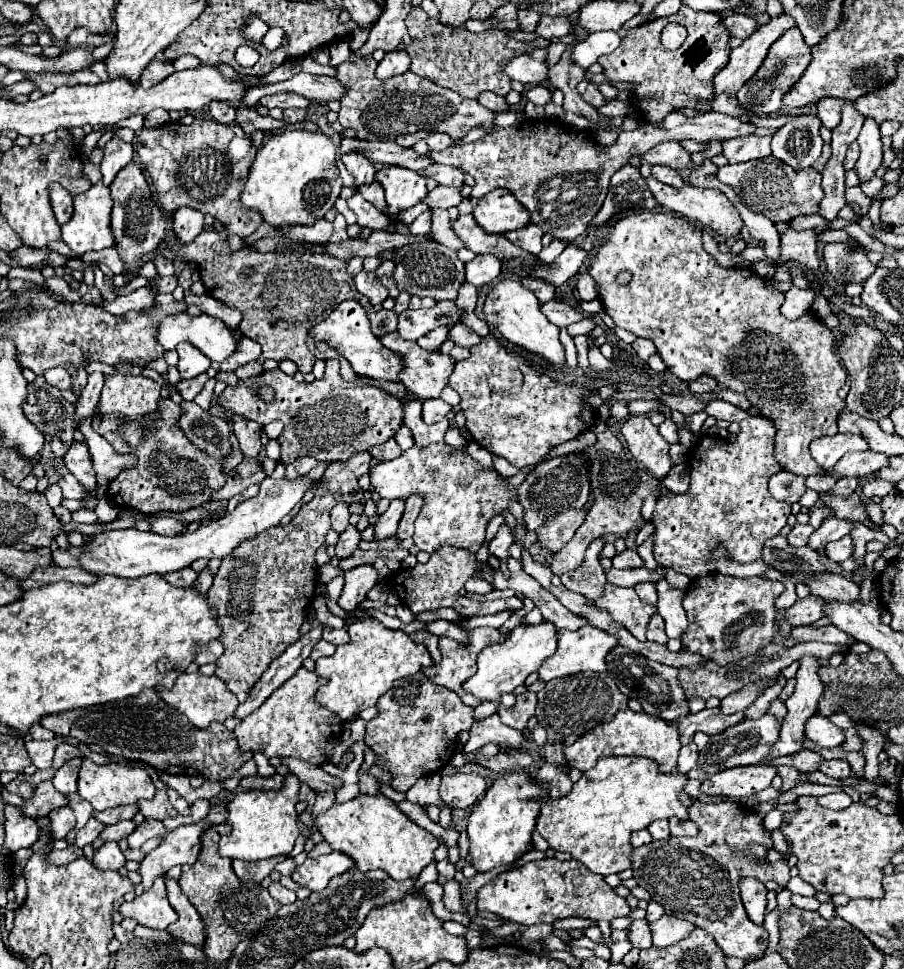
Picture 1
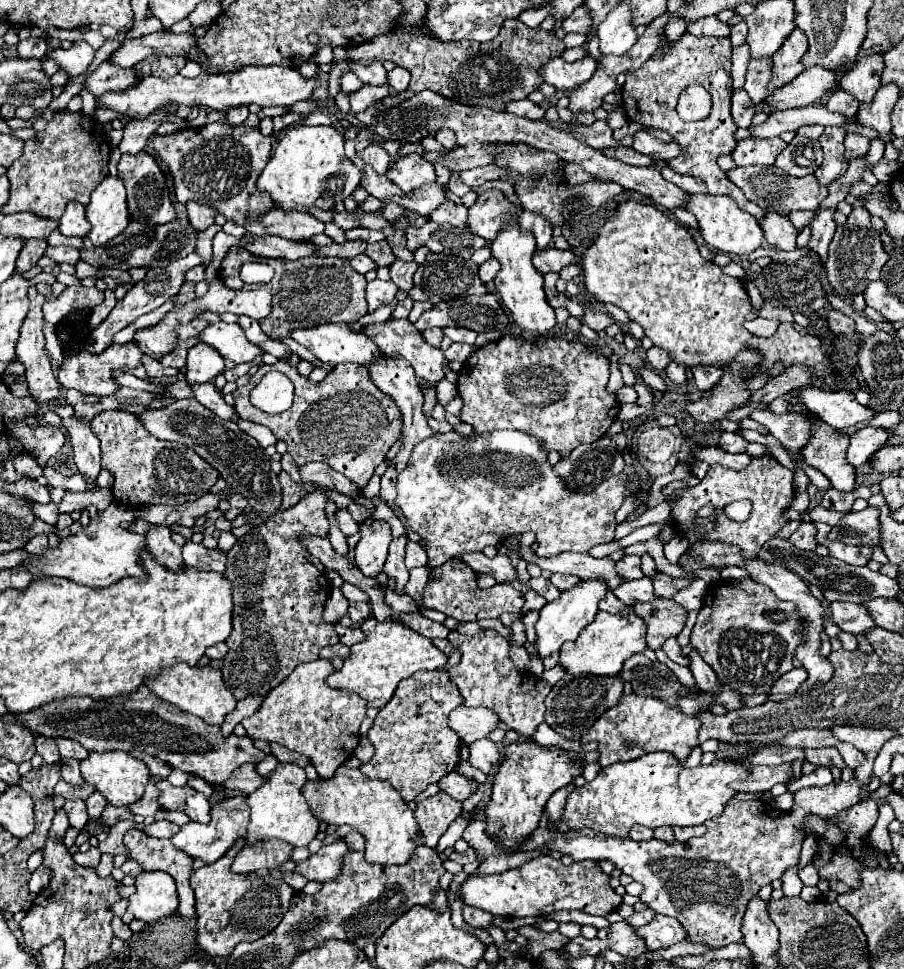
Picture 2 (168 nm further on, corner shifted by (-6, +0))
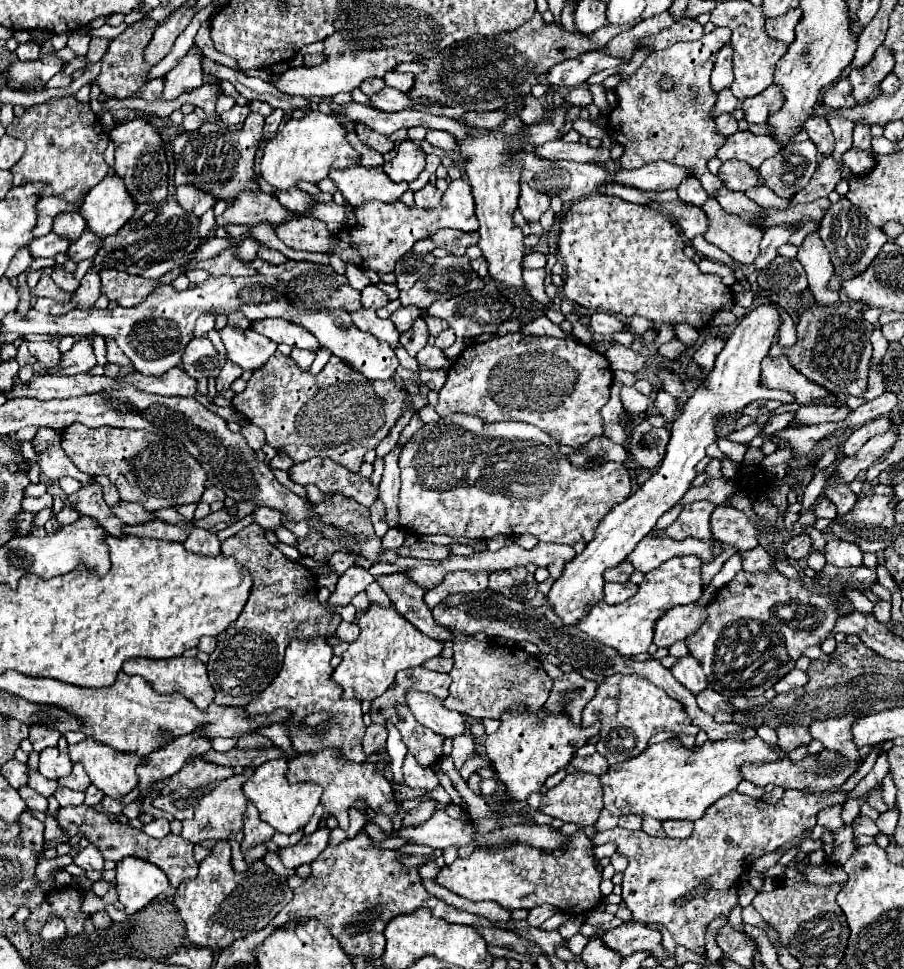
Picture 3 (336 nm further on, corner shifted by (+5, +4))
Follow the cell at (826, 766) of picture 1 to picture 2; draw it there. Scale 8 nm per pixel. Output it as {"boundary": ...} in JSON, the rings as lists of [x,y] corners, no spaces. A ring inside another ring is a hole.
{"boundary":[[[806,748],[804,756],[808,762],[816,764],[816,766],[838,766],[840,770],[846,766],[844,760],[840,758],[840,752],[836,748]]]}

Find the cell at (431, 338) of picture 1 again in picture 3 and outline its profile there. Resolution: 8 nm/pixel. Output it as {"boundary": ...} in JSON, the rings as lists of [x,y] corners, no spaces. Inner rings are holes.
{"boundary":[[[417,318],[413,326],[401,334],[401,344],[409,352],[409,356],[415,356],[427,344],[427,338],[429,338],[429,330],[427,330],[425,320]]]}

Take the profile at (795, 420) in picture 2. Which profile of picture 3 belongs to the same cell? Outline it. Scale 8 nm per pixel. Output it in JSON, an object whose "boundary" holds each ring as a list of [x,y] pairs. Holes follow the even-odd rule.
{"boundary":[[[799,406],[793,412],[793,420],[805,426],[821,422],[837,422],[849,414],[849,408],[843,406]]]}

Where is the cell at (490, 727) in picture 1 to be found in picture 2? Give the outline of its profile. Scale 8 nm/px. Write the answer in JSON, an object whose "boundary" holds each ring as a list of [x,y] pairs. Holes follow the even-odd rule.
{"boundary":[[[458,706],[448,716],[448,728],[454,730],[462,742],[472,744],[474,740],[486,738],[490,730],[500,726],[500,718],[492,710]]]}

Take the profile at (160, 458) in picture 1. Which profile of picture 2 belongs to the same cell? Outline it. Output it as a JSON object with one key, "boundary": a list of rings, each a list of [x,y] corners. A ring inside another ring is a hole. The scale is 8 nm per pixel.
{"boundary":[[[110,410],[98,414],[92,422],[92,432],[100,440],[102,468],[114,474],[114,498],[126,506],[134,504],[180,504],[196,500],[210,492],[218,474],[204,462],[194,450],[180,446],[178,442],[162,442],[148,434],[140,420],[122,410]]]}

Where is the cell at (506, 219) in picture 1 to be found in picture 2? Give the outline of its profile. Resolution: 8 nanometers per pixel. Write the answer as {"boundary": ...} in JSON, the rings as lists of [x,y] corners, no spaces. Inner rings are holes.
{"boundary":[[[496,188],[478,194],[478,200],[468,212],[466,226],[472,230],[472,234],[482,236],[486,240],[492,240],[496,236],[496,230],[500,230],[500,222],[504,222],[504,212],[508,214],[518,212],[518,208]]]}

